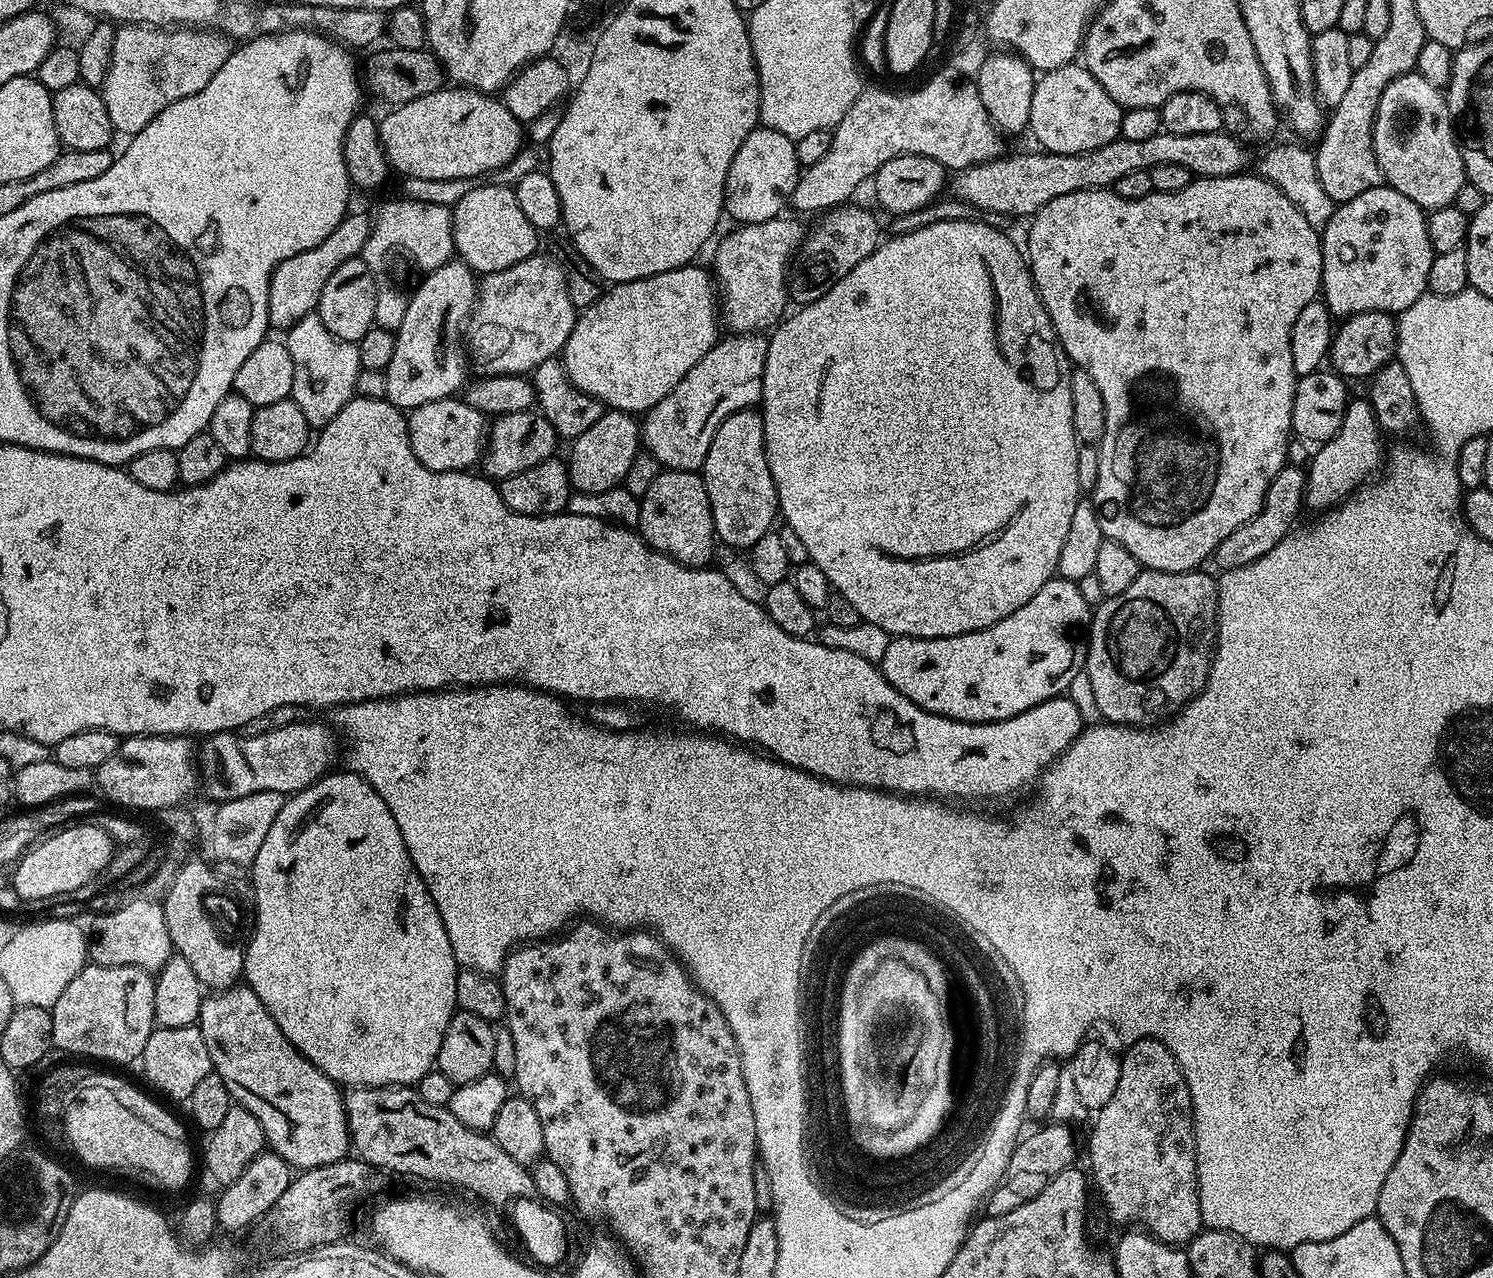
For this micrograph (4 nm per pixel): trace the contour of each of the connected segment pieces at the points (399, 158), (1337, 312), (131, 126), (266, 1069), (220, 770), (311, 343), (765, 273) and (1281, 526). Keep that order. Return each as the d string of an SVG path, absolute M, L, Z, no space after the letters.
M445 86L439 88L434 94L426 94L422 98L414 98L414 102L406 102L405 104L395 105L388 113L385 114L384 120L379 121L380 141L384 147L384 153L388 159L391 169L401 172L401 177L409 180L466 180L471 181L472 176L480 176L476 178L484 178L487 172L492 174L499 173L500 169L505 168L515 156L525 147L526 132L522 127L522 122L518 118L514 118L514 114L510 114L510 110L505 106L503 99L497 98L495 95L486 92L477 92L475 88L466 88L463 86Z
M1381 186L1374 190L1366 190L1366 194L1358 194L1358 198L1350 198L1350 202L1339 205L1336 213L1330 218L1330 222L1322 230L1320 249L1322 250L1322 299L1332 312L1333 317L1347 318L1359 312L1386 312L1399 314L1414 306L1420 296L1428 292L1428 279L1430 278L1430 262L1433 258L1432 247L1430 246L1430 234L1426 234L1426 222L1428 217L1425 209L1419 208L1406 194L1398 194L1398 190L1387 186Z
M126 24L115 29L113 54L110 58L109 70L102 85L102 95L106 110L112 115L112 126L117 133L125 132L125 137L137 136L170 102L178 102L178 98L190 98L190 94L198 94L222 70L222 62L231 54L233 41L222 31L205 30L203 27L177 26L169 30L167 27L145 27L142 24Z
M233 986L205 995L200 1007L198 1027L210 1050L213 1069L226 1082L233 1101L250 1110L258 1118L264 1131L267 1147L277 1152L293 1170L321 1168L345 1159L350 1152L347 1114L344 1109L344 1095L341 1085L329 1076L324 1076L305 1056L300 1055L286 1034L278 1030L278 1022L270 1018L270 1010L247 986Z
M284 724L257 736L217 732L207 737L198 748L198 780L202 792L204 788L210 799L223 802L259 792L291 794L306 790L337 767L337 733L329 728L324 724Z
M316 314L302 318L302 322L287 329L286 336L288 349L294 358L294 386L290 398L300 407L302 414L306 414L306 422L313 429L319 430L326 427L330 418L334 418L334 414L338 414L338 410L342 410L342 406L346 406L346 402L350 402L356 395L356 383L361 370L360 349L342 338L334 338L334 334L322 326Z
M784 219L733 227L733 232L716 248L710 268L718 285L718 312L729 333L764 334L785 319L784 307L790 304L788 270L804 243L806 228L796 220Z
M1286 466L1281 470L1274 478L1274 482L1270 482L1270 490L1266 490L1266 498L1258 514L1254 514L1250 522L1242 522L1242 526L1238 526L1238 530L1234 530L1234 534L1230 534L1226 542L1216 547L1214 561L1216 560L1220 570L1246 566L1262 558L1262 554L1270 554L1270 550L1274 550L1274 546L1278 546L1282 538L1288 537L1289 532L1293 531L1295 524L1292 523L1295 522L1296 515L1299 514L1300 508L1305 507L1304 490L1307 486L1308 477L1304 468Z

